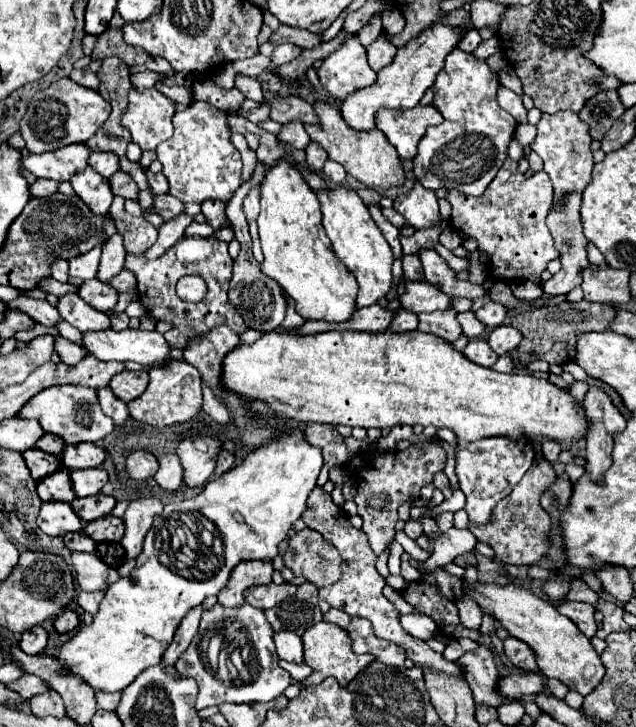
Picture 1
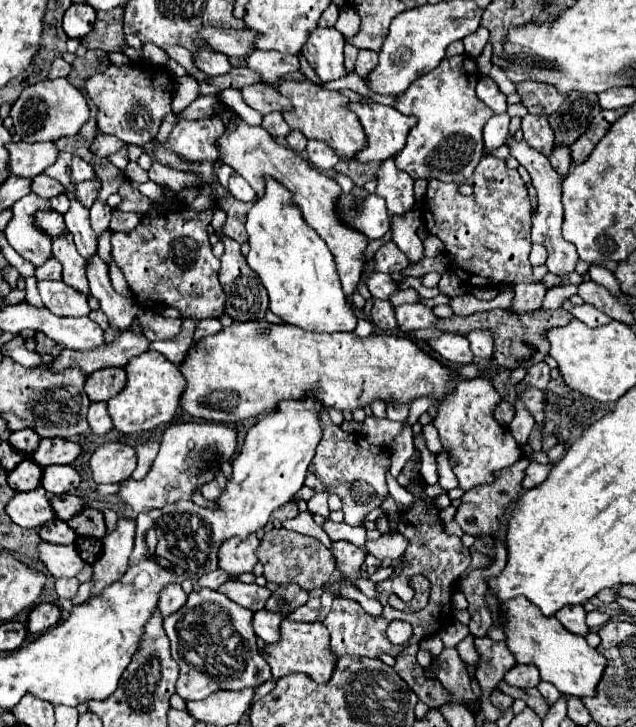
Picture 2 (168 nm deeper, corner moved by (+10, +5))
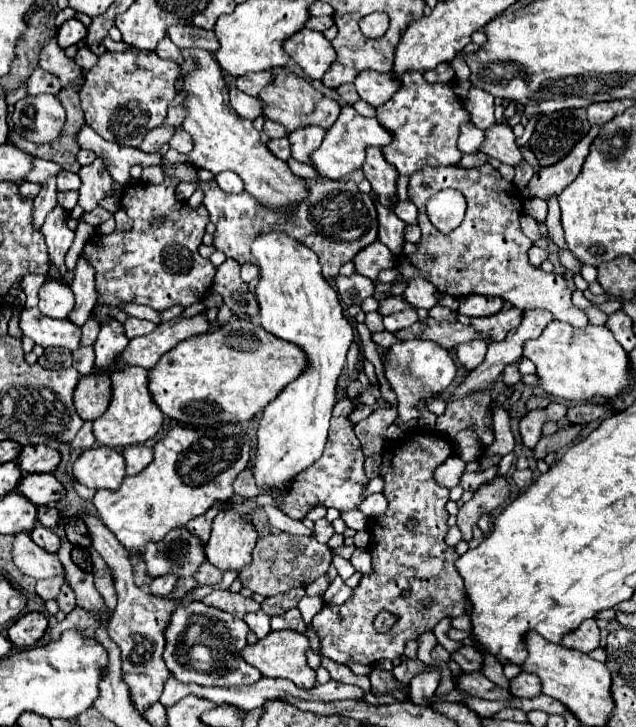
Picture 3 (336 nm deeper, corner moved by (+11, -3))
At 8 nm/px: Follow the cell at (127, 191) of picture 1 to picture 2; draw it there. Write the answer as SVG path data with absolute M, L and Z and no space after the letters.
M92 178L92 180L86 180L86 182L78 184L78 192L76 192L76 194L82 196L82 198L78 198L78 200L80 200L84 206L90 208L90 206L94 204L100 188L102 188L102 182L100 182L98 178Z

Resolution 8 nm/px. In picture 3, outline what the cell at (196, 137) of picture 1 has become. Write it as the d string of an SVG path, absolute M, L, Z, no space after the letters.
M179 128L177 134L169 140L169 146L175 148L177 152L181 152L181 154L189 154L191 148L193 148L193 140L191 140L191 136L189 136L185 130Z

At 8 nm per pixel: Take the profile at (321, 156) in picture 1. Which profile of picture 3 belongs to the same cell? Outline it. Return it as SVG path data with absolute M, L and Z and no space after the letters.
M277 138L277 140L269 140L267 148L281 160L289 160L291 158L291 146L287 138Z

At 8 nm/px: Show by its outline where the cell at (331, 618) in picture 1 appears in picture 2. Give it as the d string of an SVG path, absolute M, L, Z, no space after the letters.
M310 598L304 606L294 610L288 618L298 620L298 622L316 622L318 614L320 614L320 600L318 598Z

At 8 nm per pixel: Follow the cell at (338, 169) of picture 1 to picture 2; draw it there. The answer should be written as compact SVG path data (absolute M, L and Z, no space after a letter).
M310 140L308 142L306 154L308 154L310 164L316 166L318 170L324 170L324 172L332 170L336 166L336 162L340 160L330 146L326 146L324 142L318 142L318 140Z

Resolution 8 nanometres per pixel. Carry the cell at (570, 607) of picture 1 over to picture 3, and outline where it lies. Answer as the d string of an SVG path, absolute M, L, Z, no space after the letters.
M585 620L577 630L569 632L563 638L563 646L585 652L585 654L595 650L599 646L599 626L597 626L597 622L595 620Z

